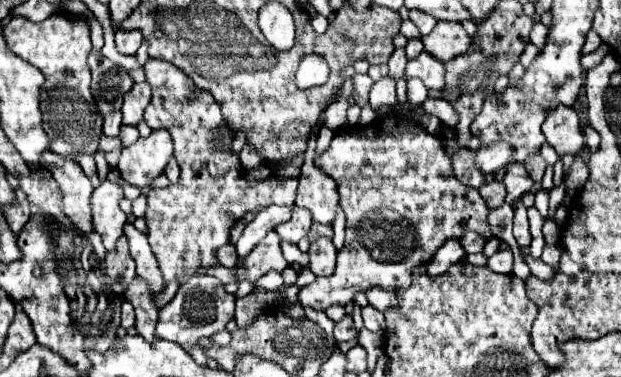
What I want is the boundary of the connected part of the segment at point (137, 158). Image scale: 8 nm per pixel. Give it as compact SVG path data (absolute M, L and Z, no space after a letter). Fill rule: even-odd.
M166 129L152 131L150 137L138 139L130 147L124 147L118 159L122 177L134 187L150 185L166 167L172 157L172 139Z

